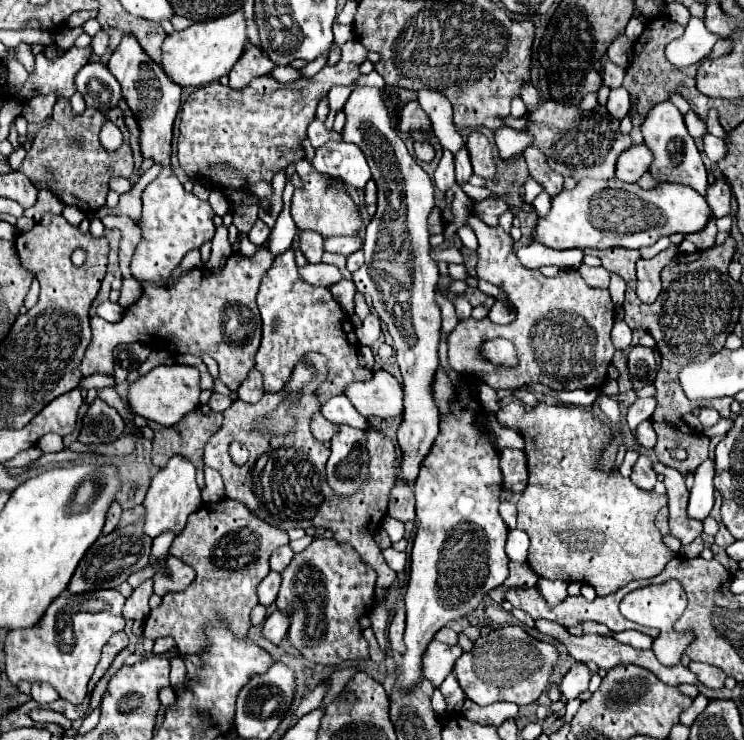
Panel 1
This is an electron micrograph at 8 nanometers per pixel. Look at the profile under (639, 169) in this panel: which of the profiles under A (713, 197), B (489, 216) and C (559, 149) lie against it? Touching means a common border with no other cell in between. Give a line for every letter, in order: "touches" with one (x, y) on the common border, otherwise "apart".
A: apart
B: apart
C: touches (617, 157)

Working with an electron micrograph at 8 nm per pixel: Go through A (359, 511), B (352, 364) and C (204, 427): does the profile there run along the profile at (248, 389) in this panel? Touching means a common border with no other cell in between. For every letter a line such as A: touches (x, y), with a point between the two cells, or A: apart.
A: touches (251, 403)
B: touches (262, 378)
C: apart

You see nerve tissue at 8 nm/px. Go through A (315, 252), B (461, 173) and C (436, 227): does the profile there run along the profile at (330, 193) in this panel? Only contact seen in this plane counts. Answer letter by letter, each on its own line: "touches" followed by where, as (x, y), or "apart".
A: touches (313, 232)
B: apart
C: apart

